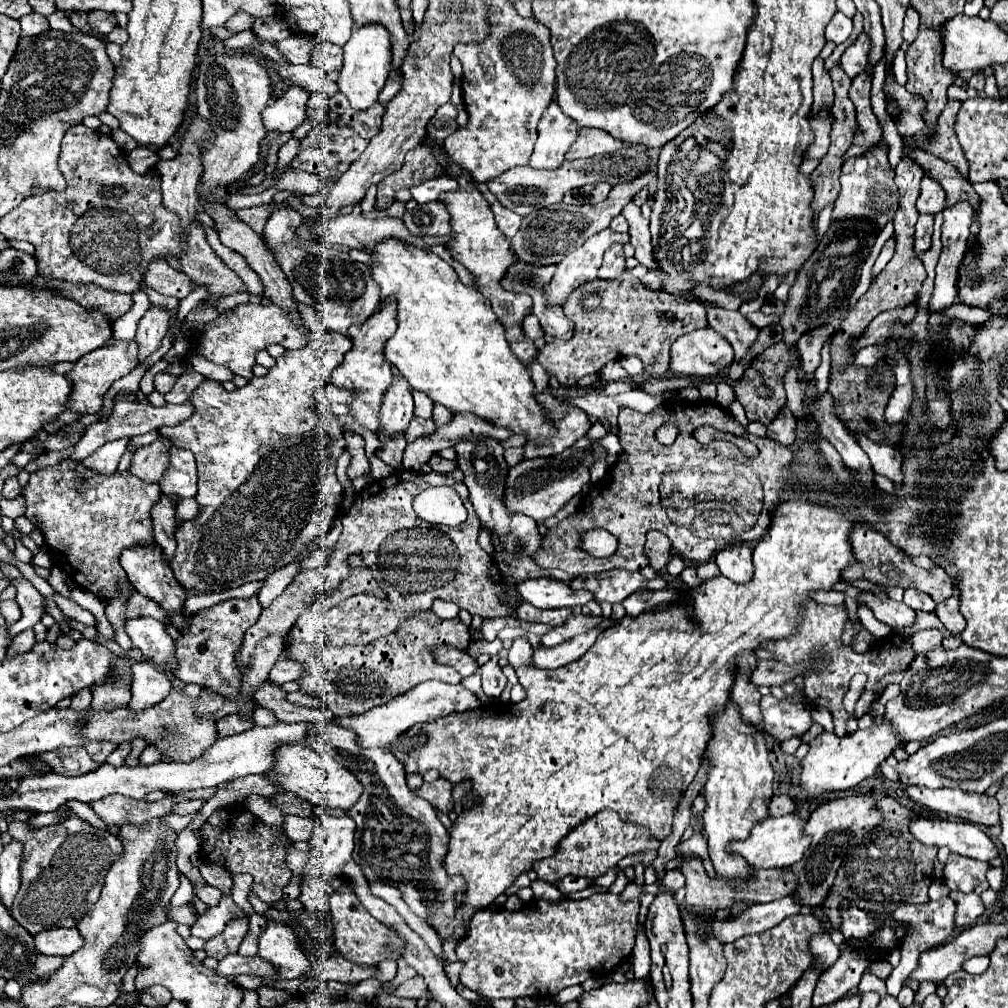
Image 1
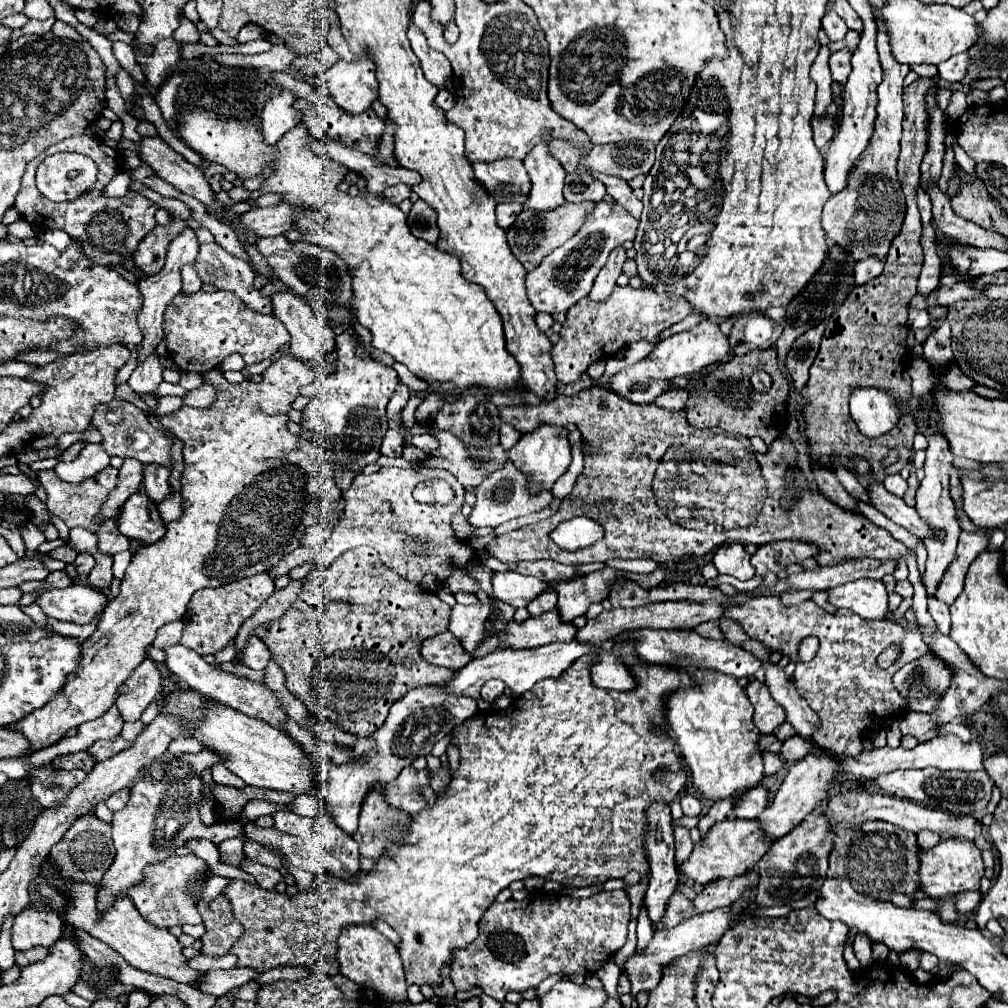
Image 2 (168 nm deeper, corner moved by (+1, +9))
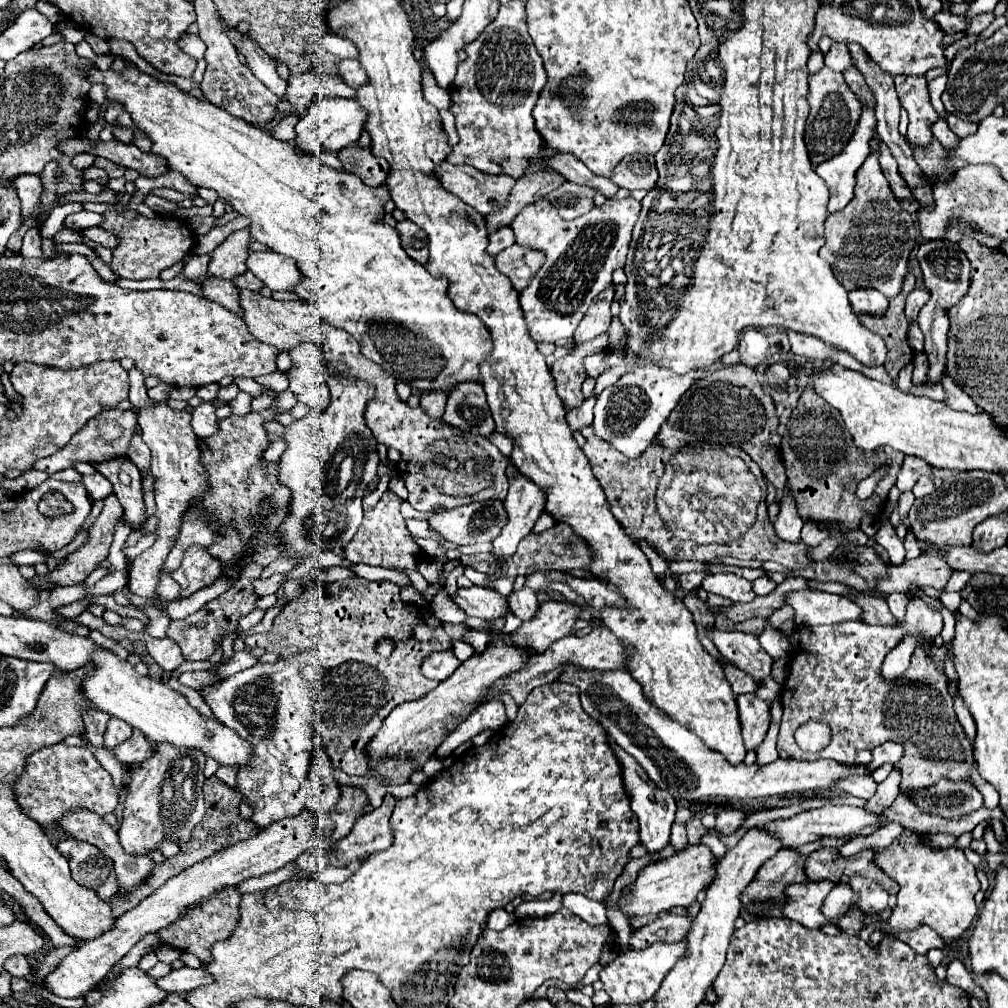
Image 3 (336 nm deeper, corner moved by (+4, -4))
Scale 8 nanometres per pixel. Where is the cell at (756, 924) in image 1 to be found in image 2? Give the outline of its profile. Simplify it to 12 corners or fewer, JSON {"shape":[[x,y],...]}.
{"shape":[[709,911],[655,931],[623,965],[631,993],[653,991],[661,967],[717,943],[745,917]]}

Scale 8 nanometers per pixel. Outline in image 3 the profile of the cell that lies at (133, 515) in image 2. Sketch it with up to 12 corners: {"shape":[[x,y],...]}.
{"shape":[[130,460],[94,464],[118,496],[122,522],[146,524],[142,476]]}

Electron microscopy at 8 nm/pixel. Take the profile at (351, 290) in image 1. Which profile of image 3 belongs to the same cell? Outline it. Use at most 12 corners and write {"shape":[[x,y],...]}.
{"shape":[[250,252],[246,266],[274,292],[294,292],[304,278],[294,260]]}

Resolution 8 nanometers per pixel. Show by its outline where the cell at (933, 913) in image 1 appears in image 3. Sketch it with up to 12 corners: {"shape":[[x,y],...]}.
{"shape":[[862,876],[850,886],[864,912],[878,914],[888,906],[888,892]]}

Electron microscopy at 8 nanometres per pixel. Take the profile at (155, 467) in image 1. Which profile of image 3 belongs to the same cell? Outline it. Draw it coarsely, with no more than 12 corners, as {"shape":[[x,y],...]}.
{"shape":[[116,494],[88,530],[86,542],[54,570],[30,580],[34,590],[82,584],[108,556],[122,516]]}

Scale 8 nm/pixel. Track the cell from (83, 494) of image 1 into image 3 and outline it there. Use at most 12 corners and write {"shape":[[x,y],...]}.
{"shape":[[98,472],[84,476],[92,500],[104,500],[112,484]]}

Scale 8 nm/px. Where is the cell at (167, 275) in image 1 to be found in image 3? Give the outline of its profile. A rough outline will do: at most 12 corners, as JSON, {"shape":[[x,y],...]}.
{"shape":[[104,212],[118,234],[110,268],[158,278],[194,246],[182,220]]}

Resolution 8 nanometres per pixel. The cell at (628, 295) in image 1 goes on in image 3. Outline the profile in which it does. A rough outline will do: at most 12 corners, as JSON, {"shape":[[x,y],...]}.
{"shape":[[608,332],[584,342],[572,340],[564,360],[552,364],[556,392],[566,408],[584,402],[582,360],[608,350]]}

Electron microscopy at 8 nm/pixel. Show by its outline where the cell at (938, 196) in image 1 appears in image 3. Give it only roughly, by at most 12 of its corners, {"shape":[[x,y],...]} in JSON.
{"shape":[[896,76],[908,140],[926,148],[938,114],[924,76]]}

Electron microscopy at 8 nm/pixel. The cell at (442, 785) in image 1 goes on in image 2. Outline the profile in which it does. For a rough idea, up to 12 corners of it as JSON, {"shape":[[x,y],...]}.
{"shape":[[405,767],[383,787],[389,807],[413,815],[427,805],[427,769]]}

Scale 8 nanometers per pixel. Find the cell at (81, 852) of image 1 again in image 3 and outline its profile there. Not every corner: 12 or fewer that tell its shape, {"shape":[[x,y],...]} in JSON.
{"shape":[[74,838],[56,848],[72,878],[102,900],[114,896],[112,860]]}

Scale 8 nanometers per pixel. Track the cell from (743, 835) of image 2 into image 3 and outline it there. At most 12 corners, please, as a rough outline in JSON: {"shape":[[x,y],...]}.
{"shape":[[704,844],[640,870],[626,916],[690,906],[718,876]]}

